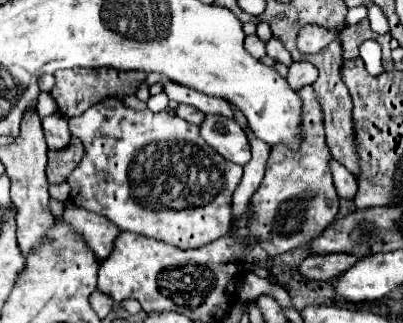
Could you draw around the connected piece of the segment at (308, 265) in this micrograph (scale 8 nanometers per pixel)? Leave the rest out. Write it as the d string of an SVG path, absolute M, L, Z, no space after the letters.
M313 254L301 262L299 272L311 280L335 280L359 260L353 254Z

